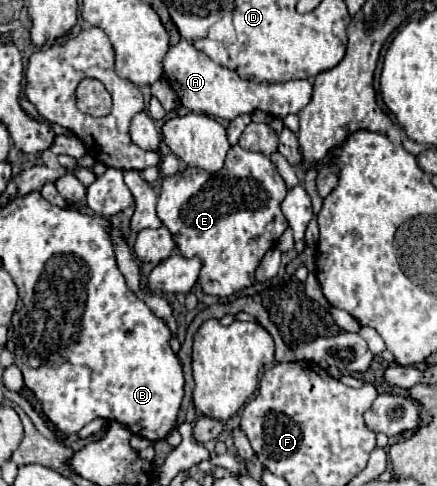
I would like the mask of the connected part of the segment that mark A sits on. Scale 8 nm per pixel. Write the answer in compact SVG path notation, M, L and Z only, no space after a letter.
M183 38L175 46L169 46L163 60L163 70L165 80L175 90L181 106L191 112L203 112L221 120L233 120L241 114L253 114L255 110L285 118L303 110L313 94L313 86L309 80L289 80L283 84L257 84L251 80L243 80L237 72L213 62L209 56L205 56L205 52L197 50Z

